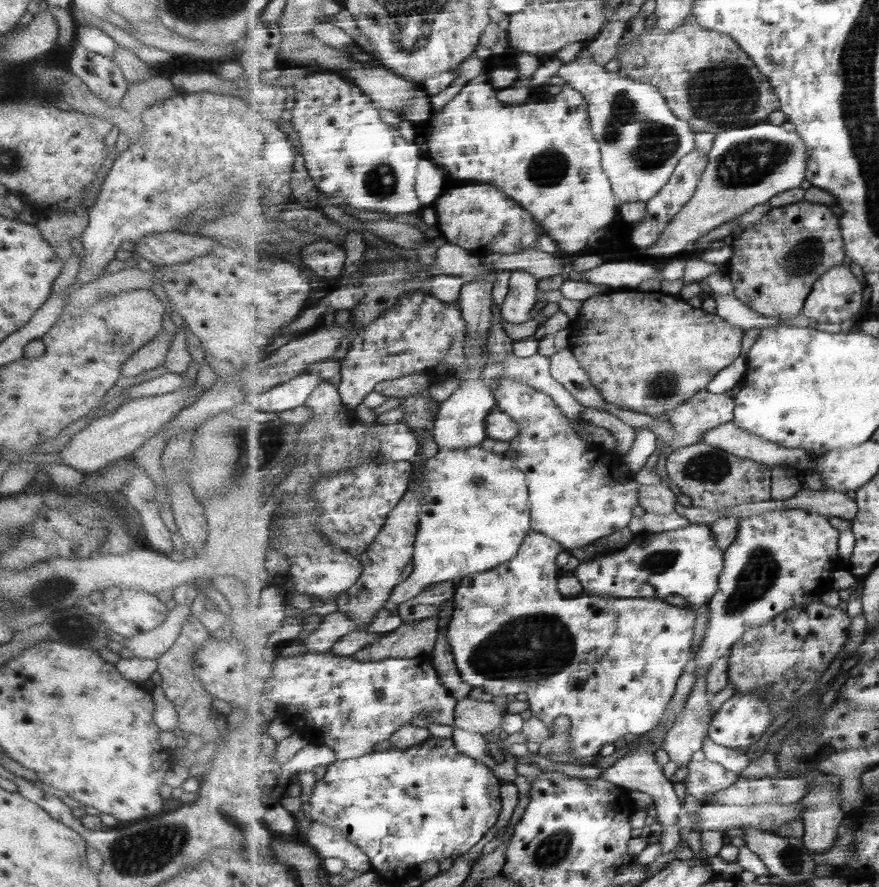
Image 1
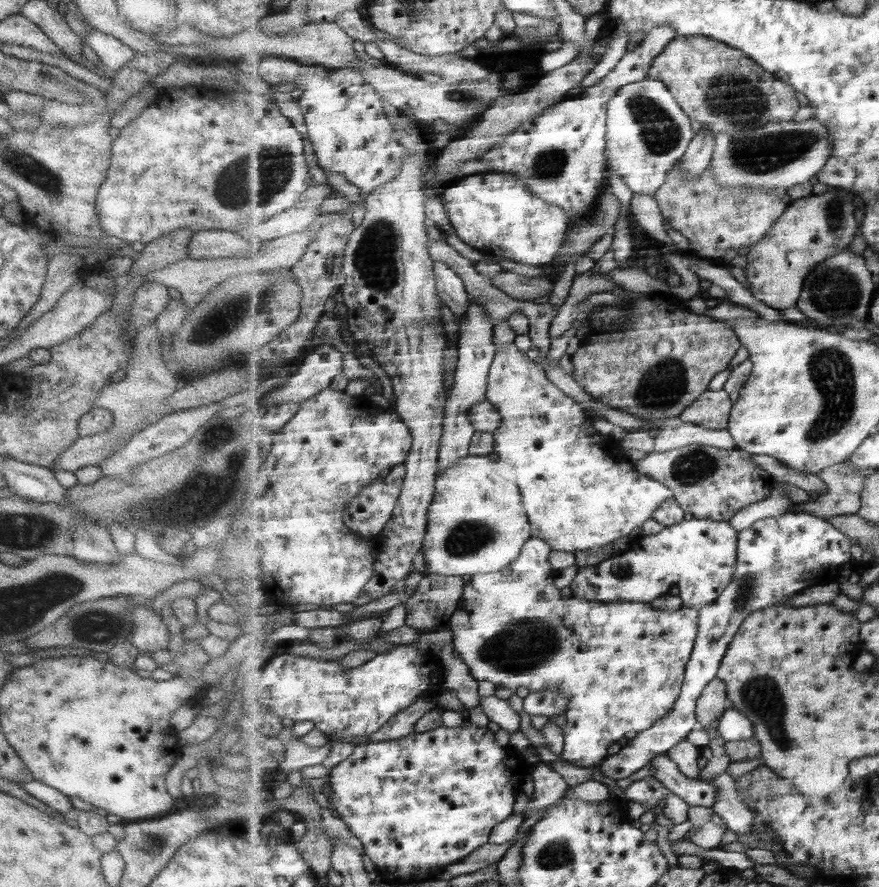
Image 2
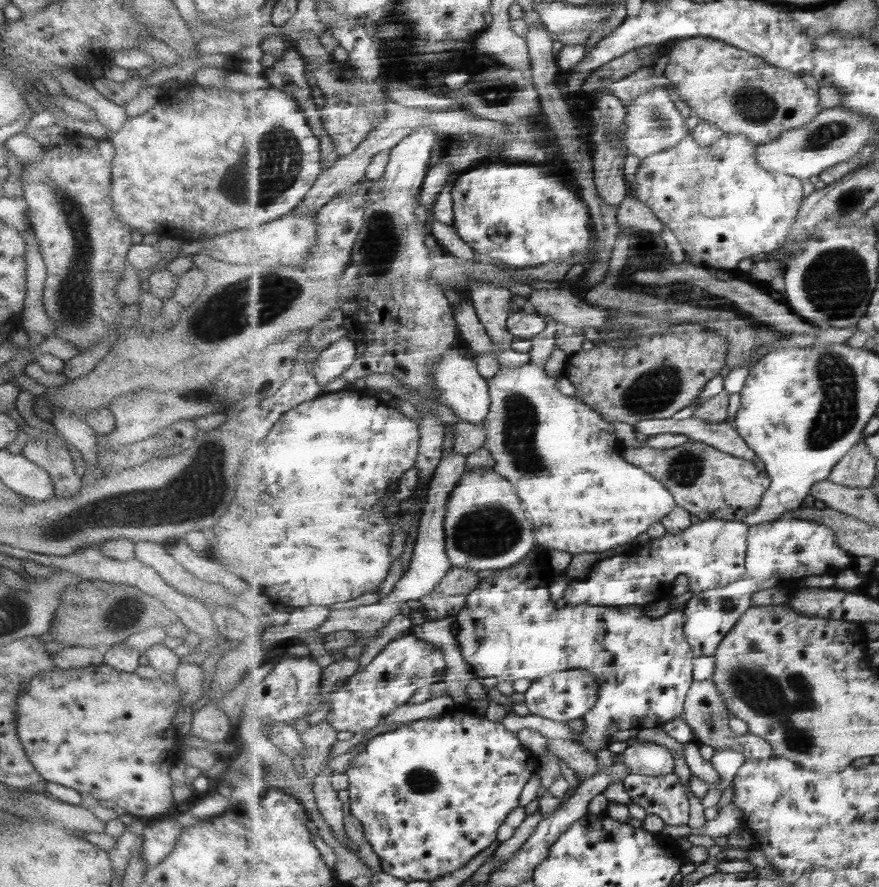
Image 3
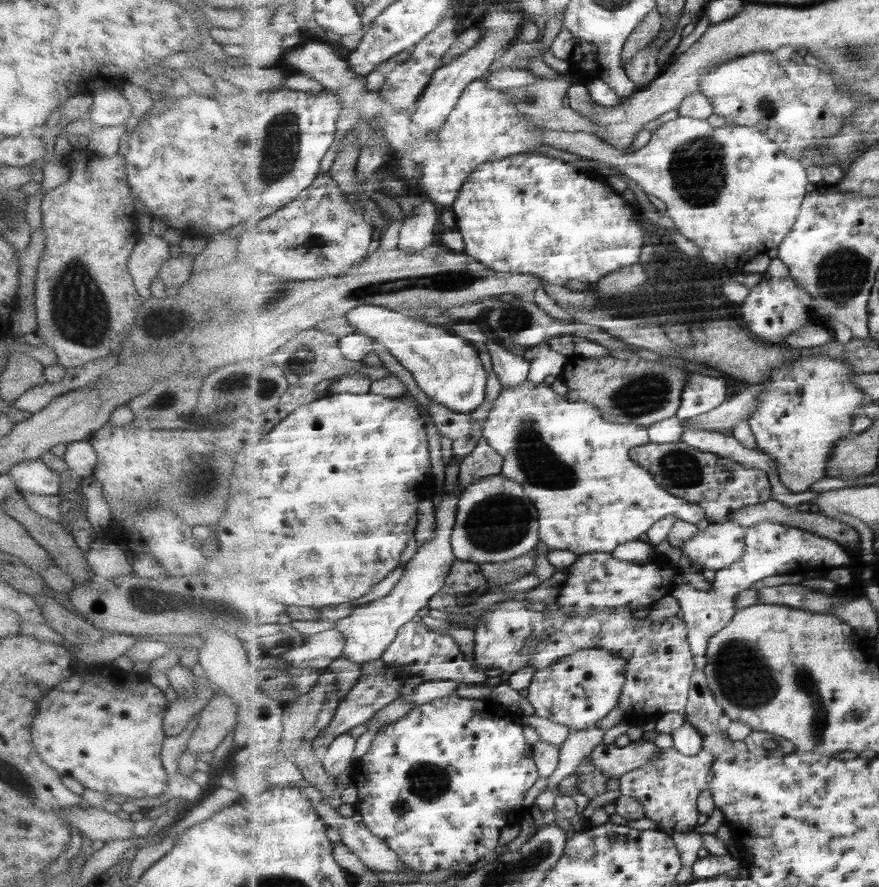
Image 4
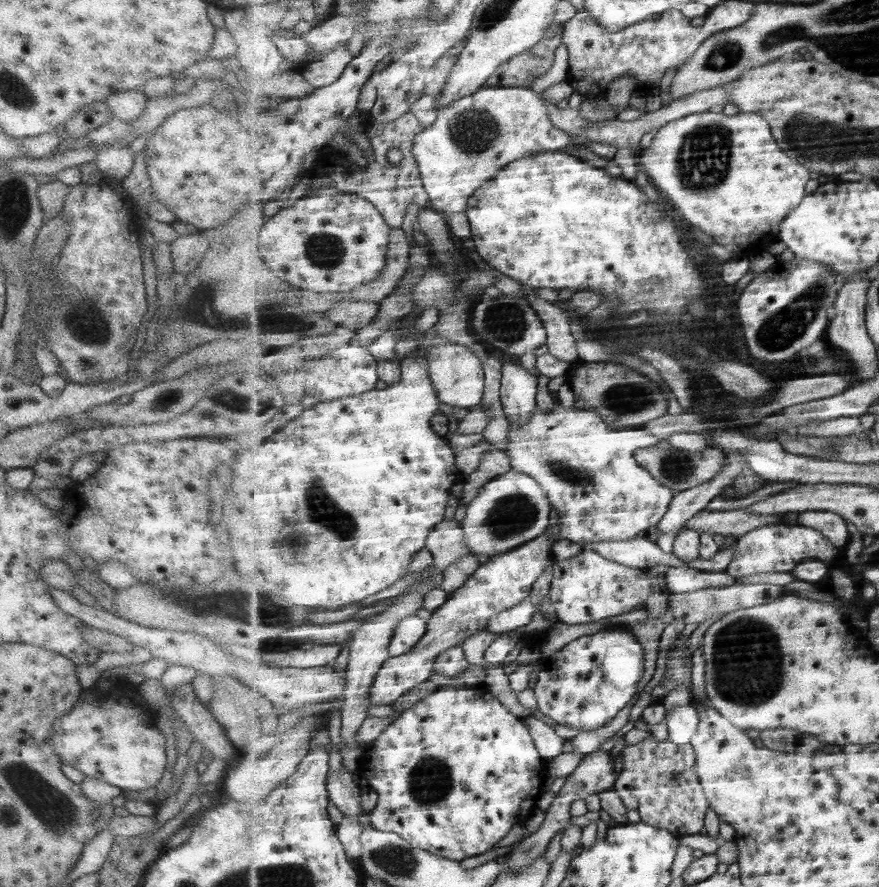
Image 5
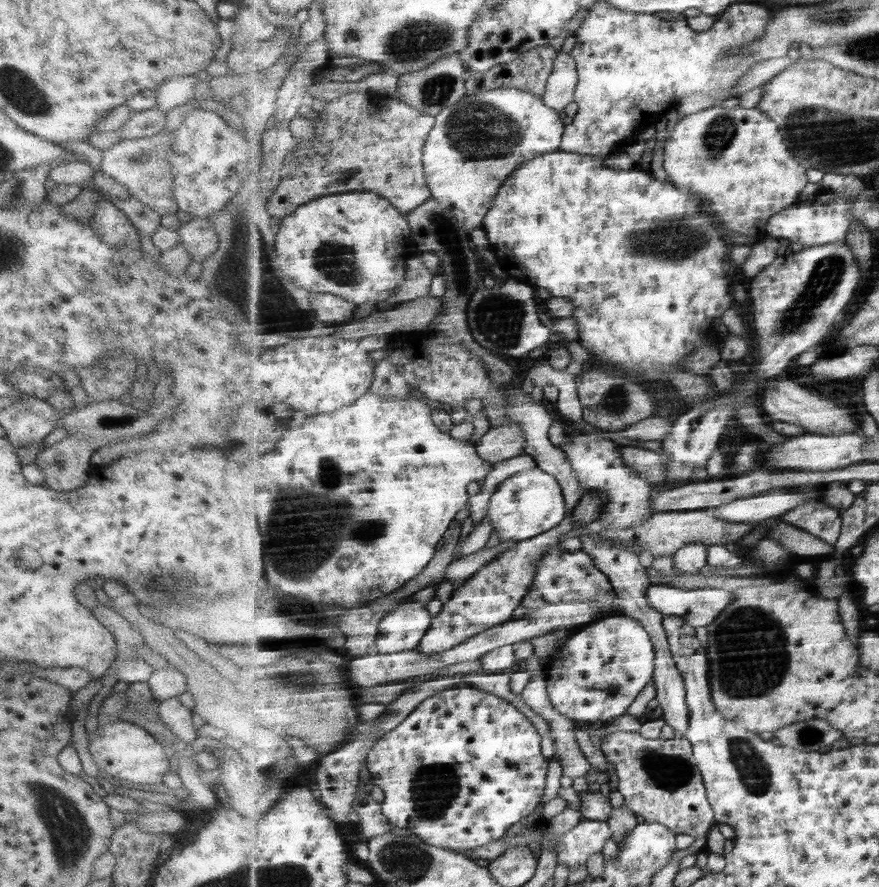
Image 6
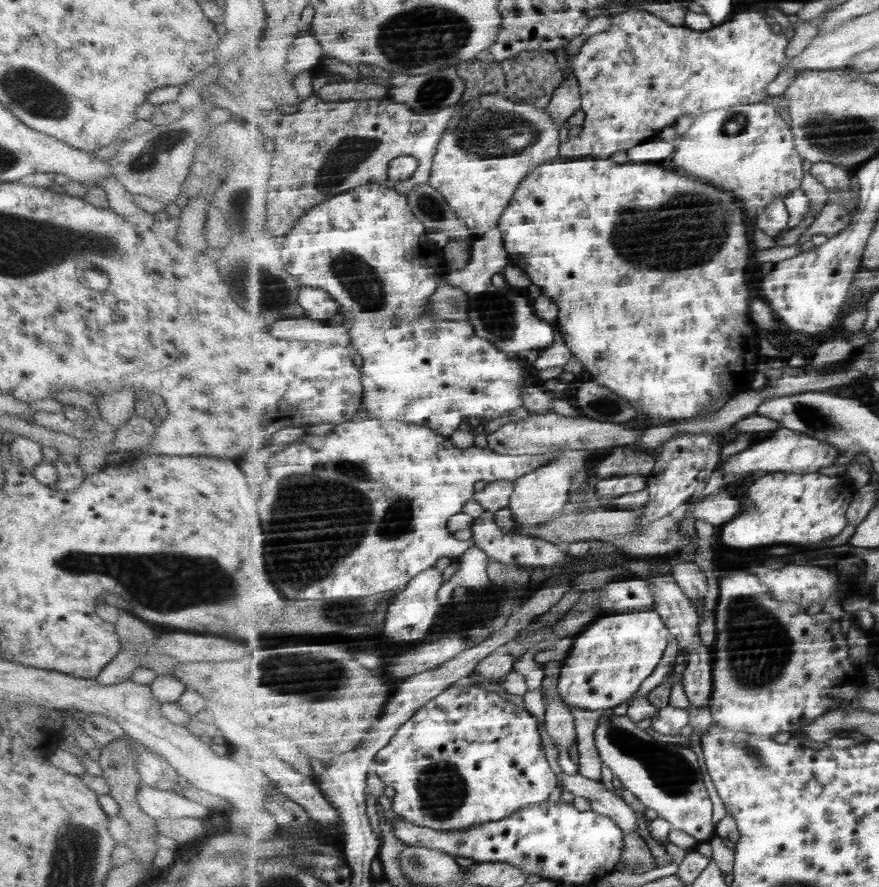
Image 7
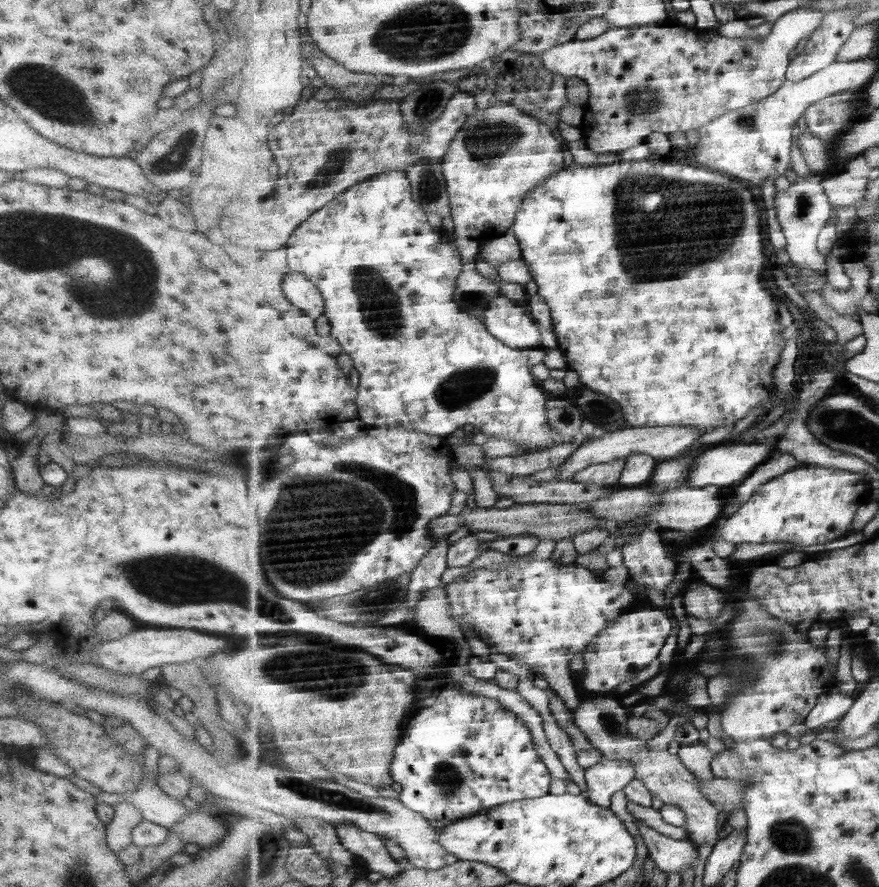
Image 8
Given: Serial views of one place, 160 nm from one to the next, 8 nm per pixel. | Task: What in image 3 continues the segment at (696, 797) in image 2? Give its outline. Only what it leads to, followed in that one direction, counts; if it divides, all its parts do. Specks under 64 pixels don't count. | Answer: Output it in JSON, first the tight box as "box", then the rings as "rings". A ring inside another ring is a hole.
{"box":[615,742,675,777],"rings":[[[636,742],[615,754],[633,774],[658,777],[675,770],[675,758],[671,749],[653,742]]]}

